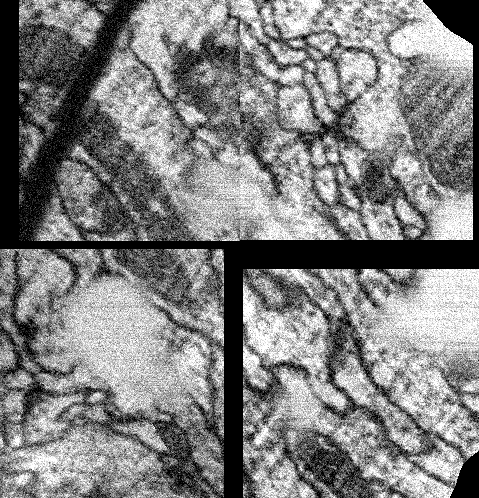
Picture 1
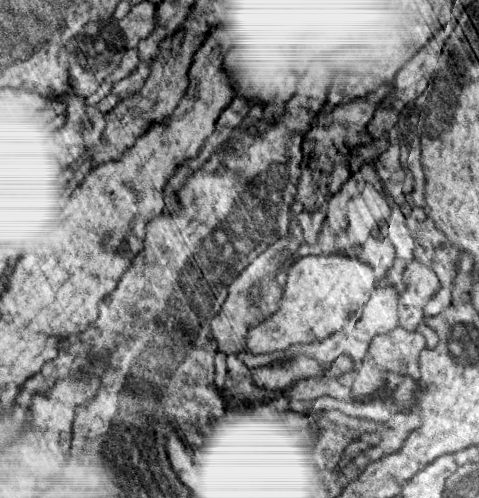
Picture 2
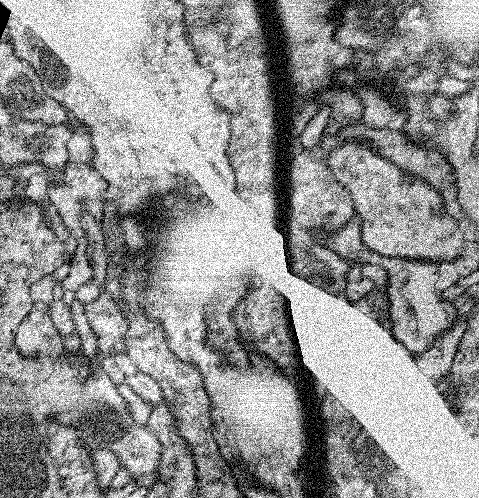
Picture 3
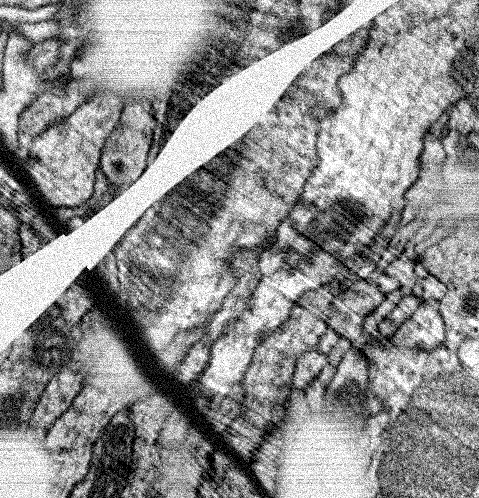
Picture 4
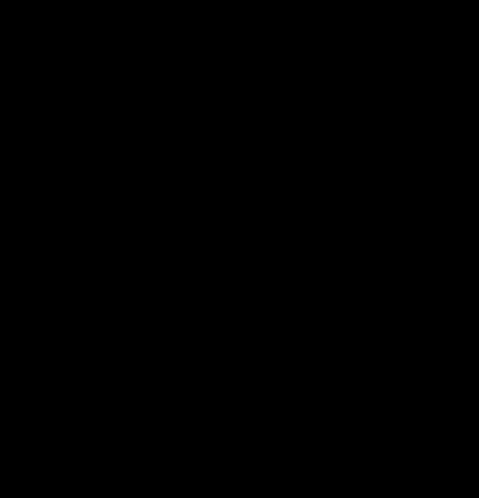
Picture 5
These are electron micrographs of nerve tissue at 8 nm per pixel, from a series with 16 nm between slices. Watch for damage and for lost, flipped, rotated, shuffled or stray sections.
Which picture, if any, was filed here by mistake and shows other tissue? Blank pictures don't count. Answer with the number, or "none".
none

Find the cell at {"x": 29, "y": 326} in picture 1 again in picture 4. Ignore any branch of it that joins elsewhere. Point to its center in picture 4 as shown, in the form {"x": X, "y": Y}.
{"x": 62, "y": 169}

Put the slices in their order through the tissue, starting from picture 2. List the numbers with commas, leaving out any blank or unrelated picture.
2, 4, 3, 1

